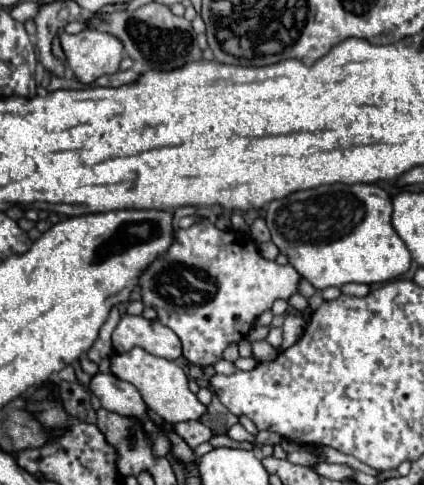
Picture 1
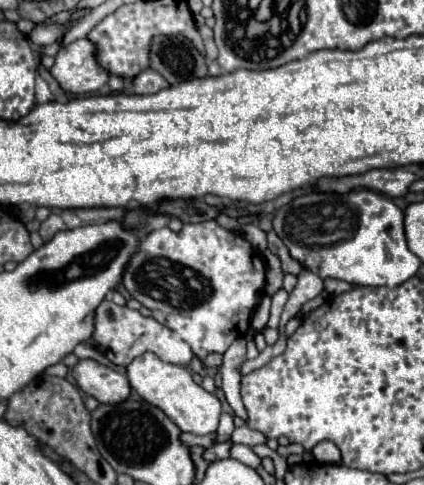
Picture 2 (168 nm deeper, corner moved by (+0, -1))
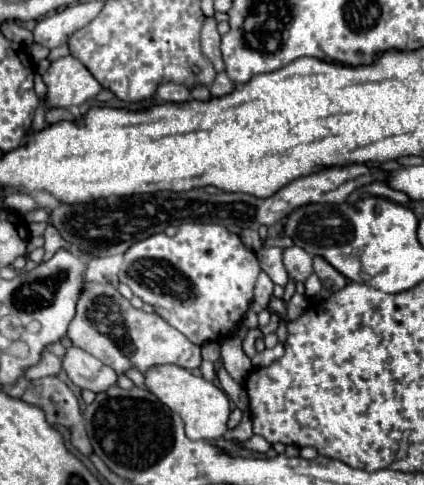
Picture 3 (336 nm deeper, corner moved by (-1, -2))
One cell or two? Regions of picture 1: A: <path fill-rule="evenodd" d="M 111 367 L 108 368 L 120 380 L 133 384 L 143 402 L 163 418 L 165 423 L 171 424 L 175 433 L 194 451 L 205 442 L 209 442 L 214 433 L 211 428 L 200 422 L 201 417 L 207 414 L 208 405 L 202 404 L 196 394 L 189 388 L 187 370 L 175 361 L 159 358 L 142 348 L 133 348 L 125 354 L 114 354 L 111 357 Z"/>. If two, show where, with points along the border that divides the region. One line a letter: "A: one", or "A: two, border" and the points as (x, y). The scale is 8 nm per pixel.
A: two, border (199, 421), (178, 421), (172, 425)

